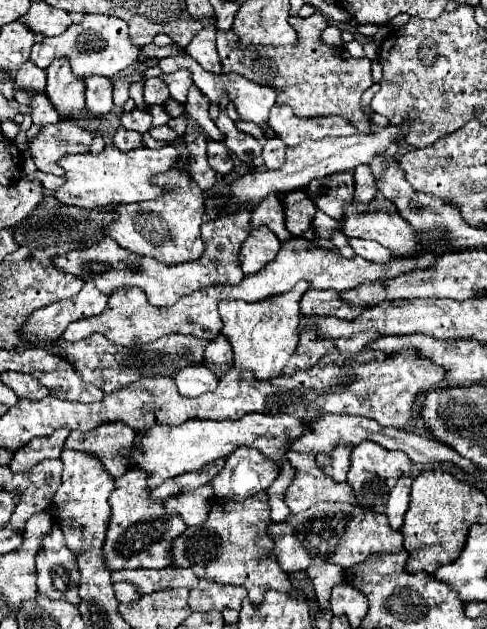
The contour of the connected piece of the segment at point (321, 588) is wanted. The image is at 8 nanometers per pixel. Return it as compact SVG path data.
M324 562L324 564L312 564L306 572L314 584L314 592L320 602L320 608L328 610L330 608L330 590L344 580L344 568L338 568L338 564Z

